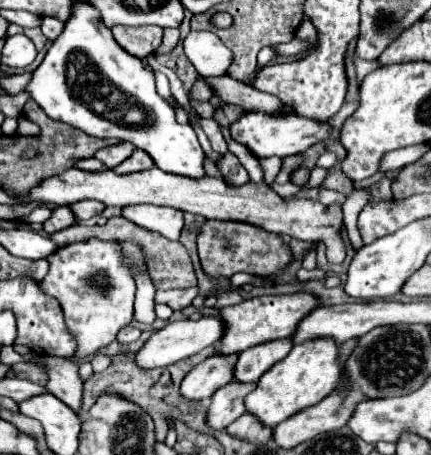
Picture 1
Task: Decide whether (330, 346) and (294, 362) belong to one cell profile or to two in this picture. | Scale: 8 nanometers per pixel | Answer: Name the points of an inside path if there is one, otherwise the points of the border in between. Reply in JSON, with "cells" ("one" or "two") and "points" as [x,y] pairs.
{"cells":"one","points":[[304,366]]}

